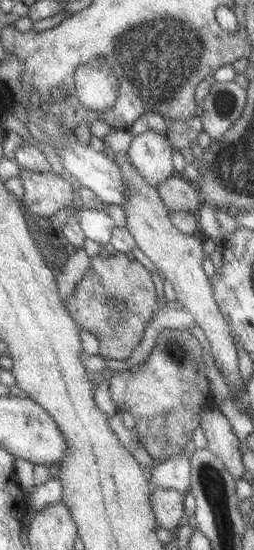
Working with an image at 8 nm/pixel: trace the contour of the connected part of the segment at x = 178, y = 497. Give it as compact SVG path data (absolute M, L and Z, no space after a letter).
M151 489L150 501L156 525L172 532L177 529L177 523L184 514L184 496L169 489Z

